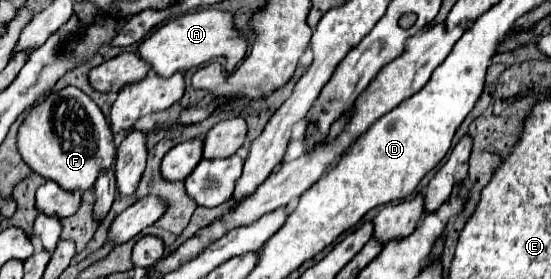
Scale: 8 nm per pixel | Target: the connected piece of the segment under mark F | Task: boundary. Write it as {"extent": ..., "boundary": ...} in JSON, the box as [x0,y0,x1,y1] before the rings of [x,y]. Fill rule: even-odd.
{"extent":[17,86,115,192],"boundary":[[[65,86],[59,92],[49,92],[27,112],[17,132],[17,148],[25,164],[39,176],[55,180],[69,192],[85,192],[93,186],[97,174],[111,168],[115,162],[111,136],[111,128],[101,108],[79,88]]]}

